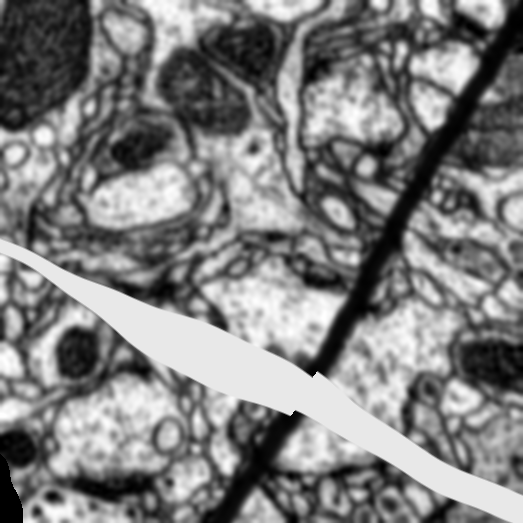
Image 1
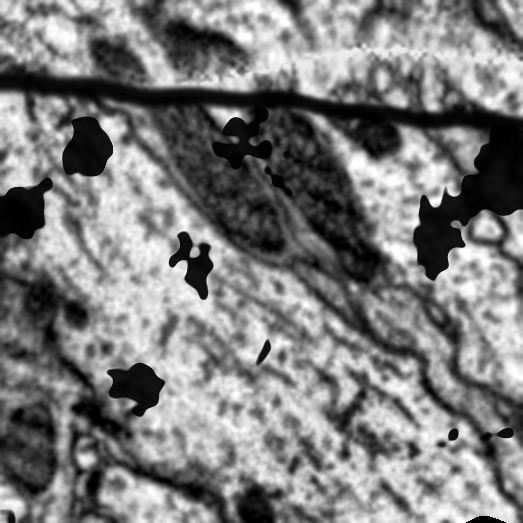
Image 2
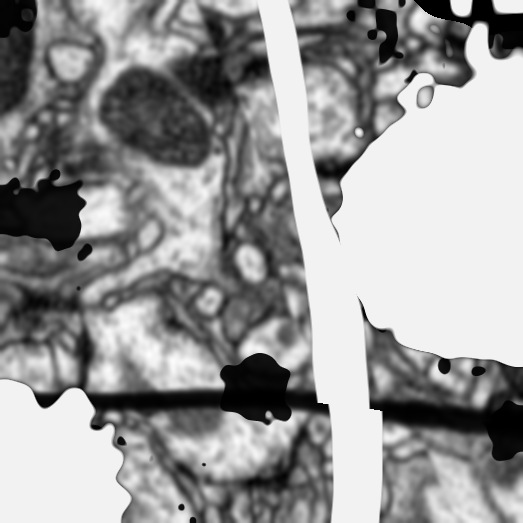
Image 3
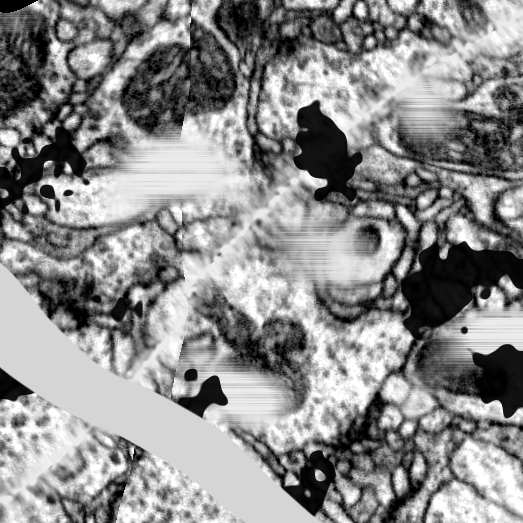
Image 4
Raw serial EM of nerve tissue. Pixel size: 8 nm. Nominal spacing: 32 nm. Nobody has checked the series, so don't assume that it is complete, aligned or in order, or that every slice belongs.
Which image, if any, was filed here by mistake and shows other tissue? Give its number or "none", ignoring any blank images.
2

